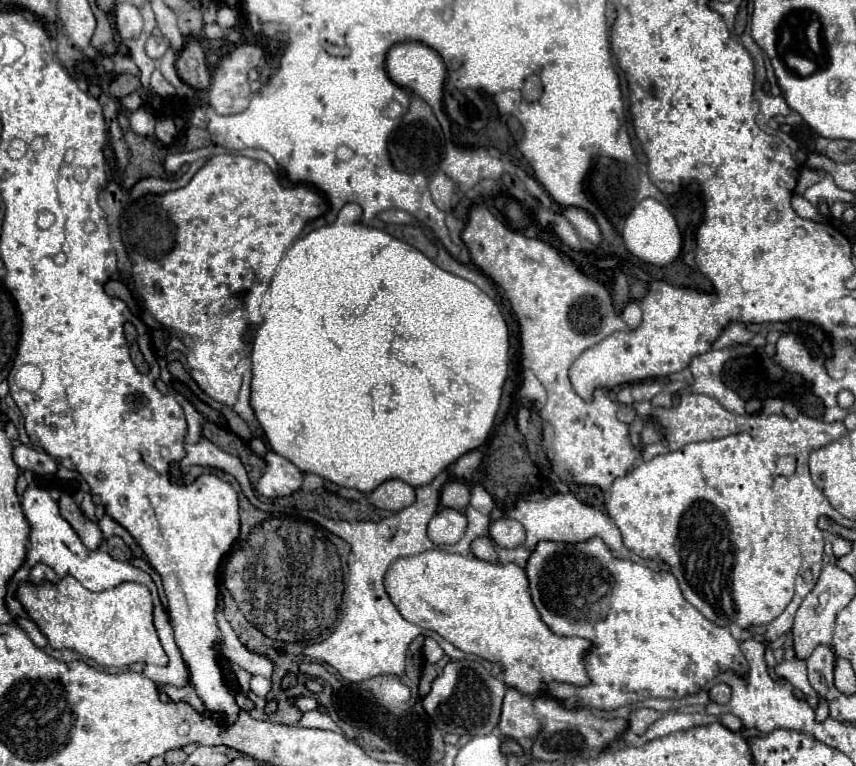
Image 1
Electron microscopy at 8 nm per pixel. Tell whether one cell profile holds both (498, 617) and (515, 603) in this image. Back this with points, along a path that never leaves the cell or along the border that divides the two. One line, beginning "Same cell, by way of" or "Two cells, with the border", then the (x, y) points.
Same cell, by way of (502, 601)

